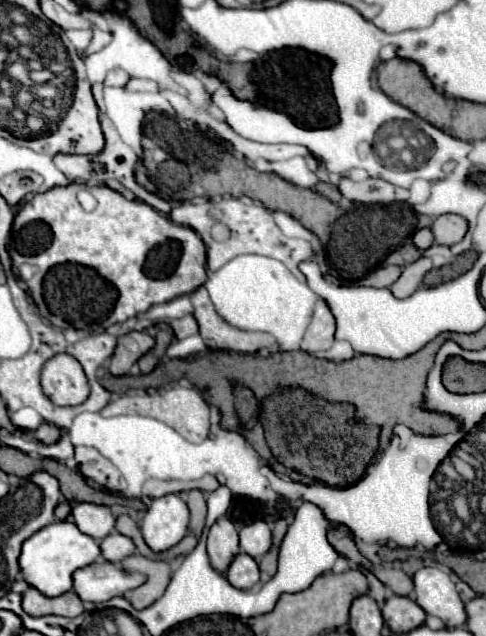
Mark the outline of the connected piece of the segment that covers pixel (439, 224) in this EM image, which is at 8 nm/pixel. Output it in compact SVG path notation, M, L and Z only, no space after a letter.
M443 214L433 222L431 230L433 230L437 244L453 246L453 244L461 242L463 236L467 234L469 222L463 216L457 216L457 214Z

